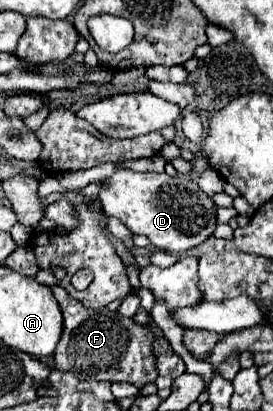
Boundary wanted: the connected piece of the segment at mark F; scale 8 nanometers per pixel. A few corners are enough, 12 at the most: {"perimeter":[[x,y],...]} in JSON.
{"perimeter":[[60,286],[56,368],[80,380],[158,378],[154,334]]}

